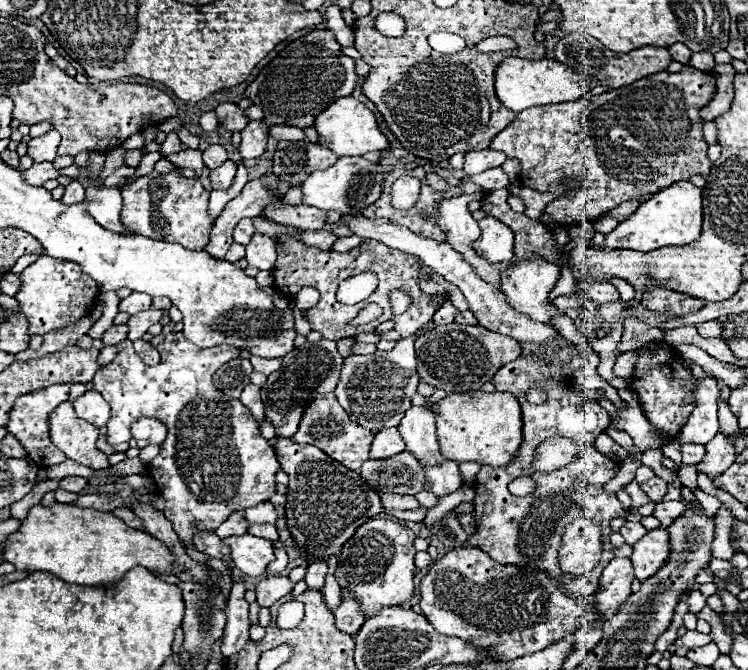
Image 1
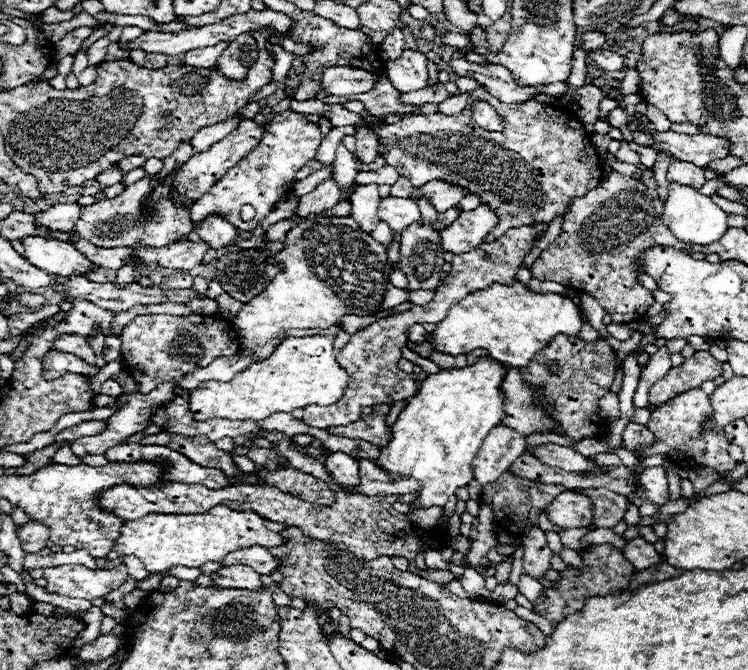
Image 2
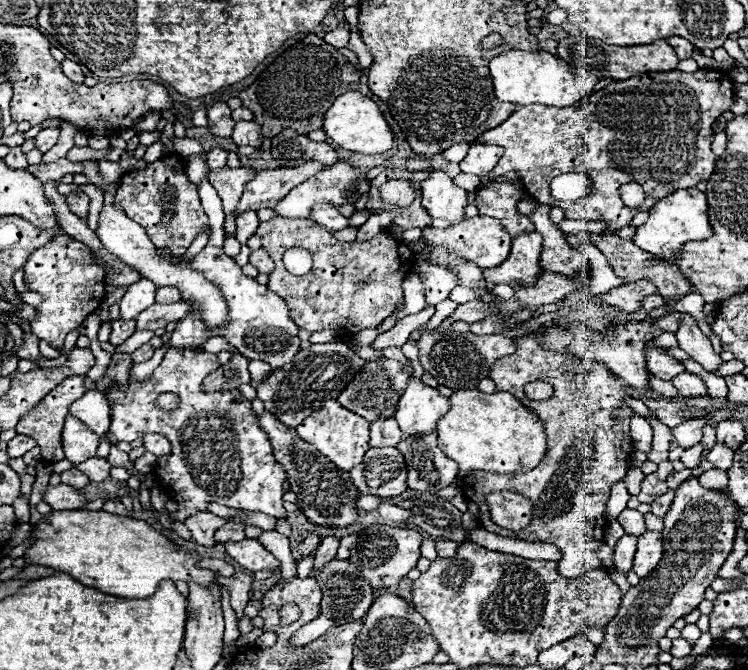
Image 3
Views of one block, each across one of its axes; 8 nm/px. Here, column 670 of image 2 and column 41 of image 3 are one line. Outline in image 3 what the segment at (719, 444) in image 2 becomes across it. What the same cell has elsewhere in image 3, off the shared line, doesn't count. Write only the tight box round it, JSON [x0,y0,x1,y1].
[16,376,86,462]

